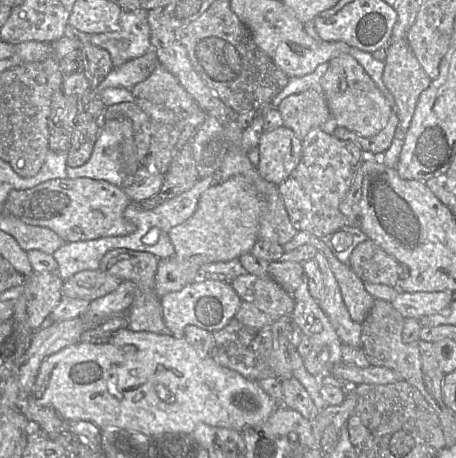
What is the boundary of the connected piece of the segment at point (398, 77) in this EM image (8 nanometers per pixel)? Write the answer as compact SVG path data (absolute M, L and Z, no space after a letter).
M406 40L389 42L384 63L383 83L394 98L398 126L406 133L419 96L432 80L421 67Z

